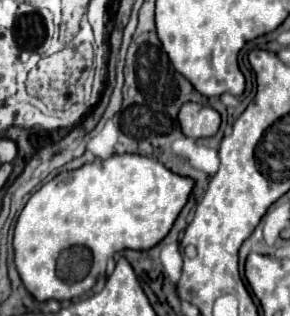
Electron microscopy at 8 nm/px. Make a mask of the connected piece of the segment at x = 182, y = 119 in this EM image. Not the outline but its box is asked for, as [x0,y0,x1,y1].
[178,103,220,137]

